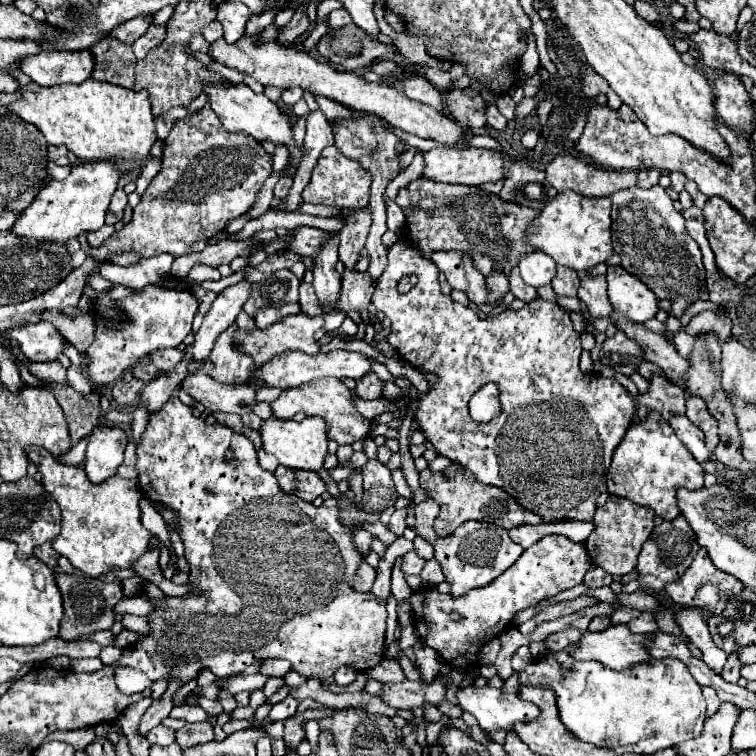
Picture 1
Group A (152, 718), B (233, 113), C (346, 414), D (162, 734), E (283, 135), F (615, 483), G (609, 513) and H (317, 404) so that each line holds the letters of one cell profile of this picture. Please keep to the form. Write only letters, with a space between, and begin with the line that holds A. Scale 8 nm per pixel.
A
B E
C H
D
F
G

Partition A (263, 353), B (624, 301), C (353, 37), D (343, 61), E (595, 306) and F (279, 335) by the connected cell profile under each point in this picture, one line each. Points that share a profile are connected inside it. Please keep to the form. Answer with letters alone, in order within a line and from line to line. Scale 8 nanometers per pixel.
A F
B
C D
E

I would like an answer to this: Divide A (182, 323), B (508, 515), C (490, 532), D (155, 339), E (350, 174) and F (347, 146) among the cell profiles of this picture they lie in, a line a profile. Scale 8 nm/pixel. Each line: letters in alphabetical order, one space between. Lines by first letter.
A D
B
C
E
F

